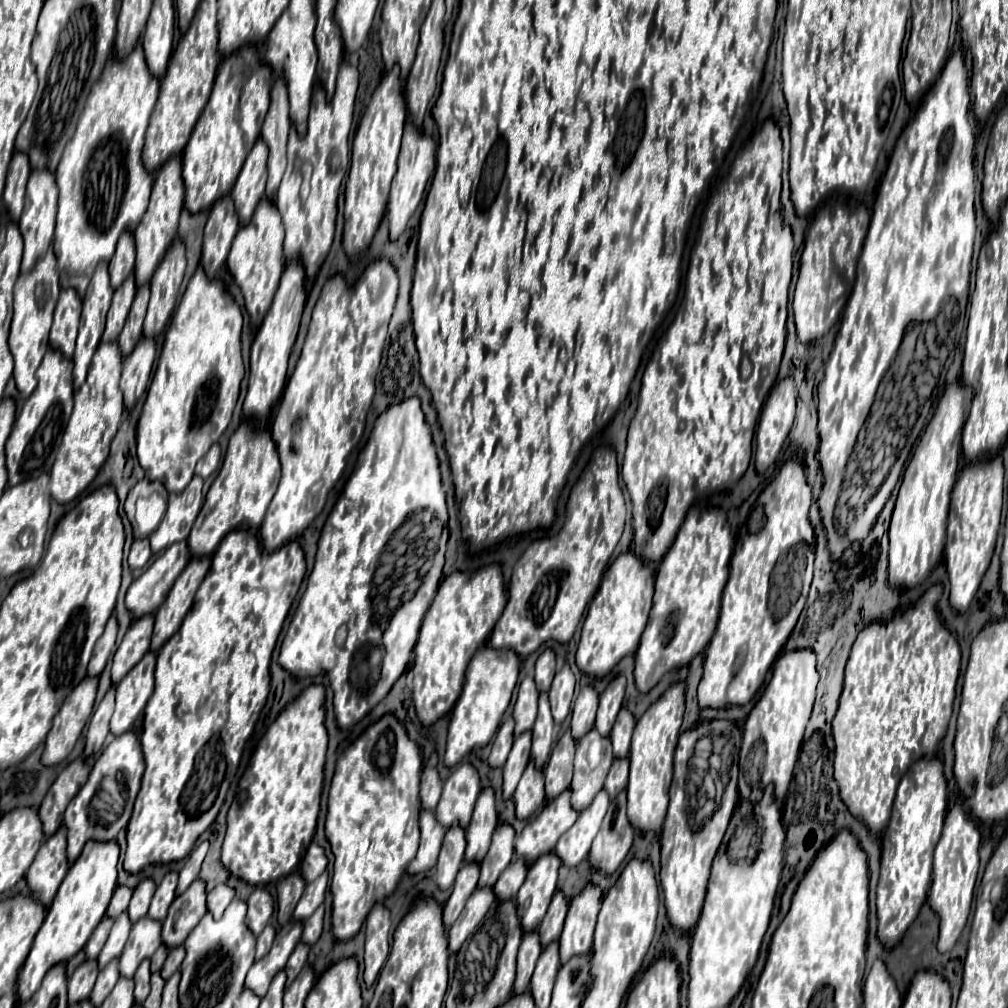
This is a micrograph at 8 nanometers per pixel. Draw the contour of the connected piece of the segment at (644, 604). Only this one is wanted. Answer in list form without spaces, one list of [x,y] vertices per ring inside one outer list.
[[[631,552],[621,554],[605,572],[599,592],[589,604],[587,618],[583,622],[581,640],[577,648],[577,666],[583,674],[603,678],[607,676],[627,654],[633,654],[639,646],[641,634],[649,622],[653,604],[655,574]]]

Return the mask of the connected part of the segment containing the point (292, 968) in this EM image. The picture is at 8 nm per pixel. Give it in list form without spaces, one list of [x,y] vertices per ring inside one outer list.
[[[303,942],[297,944],[297,948],[295,948],[295,952],[293,952],[293,956],[289,958],[289,964],[287,964],[287,968],[285,968],[287,986],[289,986],[289,984],[299,976],[299,972],[305,968],[305,964],[307,964],[307,954],[309,954],[309,946],[305,946]]]

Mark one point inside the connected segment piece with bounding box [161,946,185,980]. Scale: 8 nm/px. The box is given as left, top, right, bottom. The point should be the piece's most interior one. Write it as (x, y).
(176, 956)

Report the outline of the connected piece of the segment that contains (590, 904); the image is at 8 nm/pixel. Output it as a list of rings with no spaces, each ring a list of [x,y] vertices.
[[[589,884],[579,896],[571,900],[565,928],[559,940],[561,964],[569,962],[573,956],[583,956],[591,952],[593,930],[601,908],[601,896],[603,896],[601,888]]]

